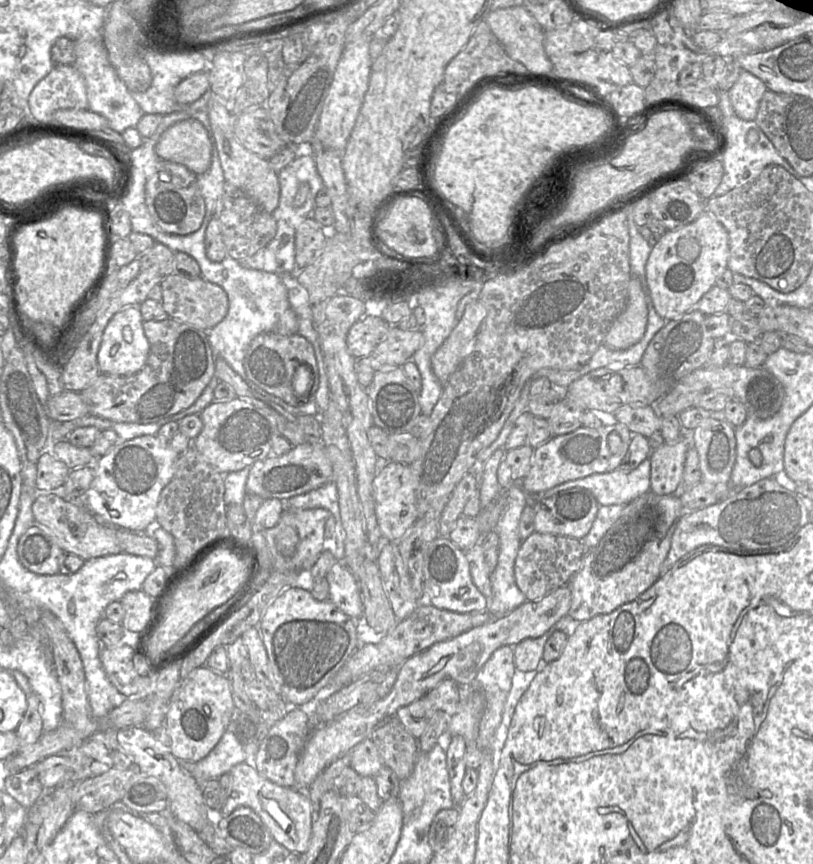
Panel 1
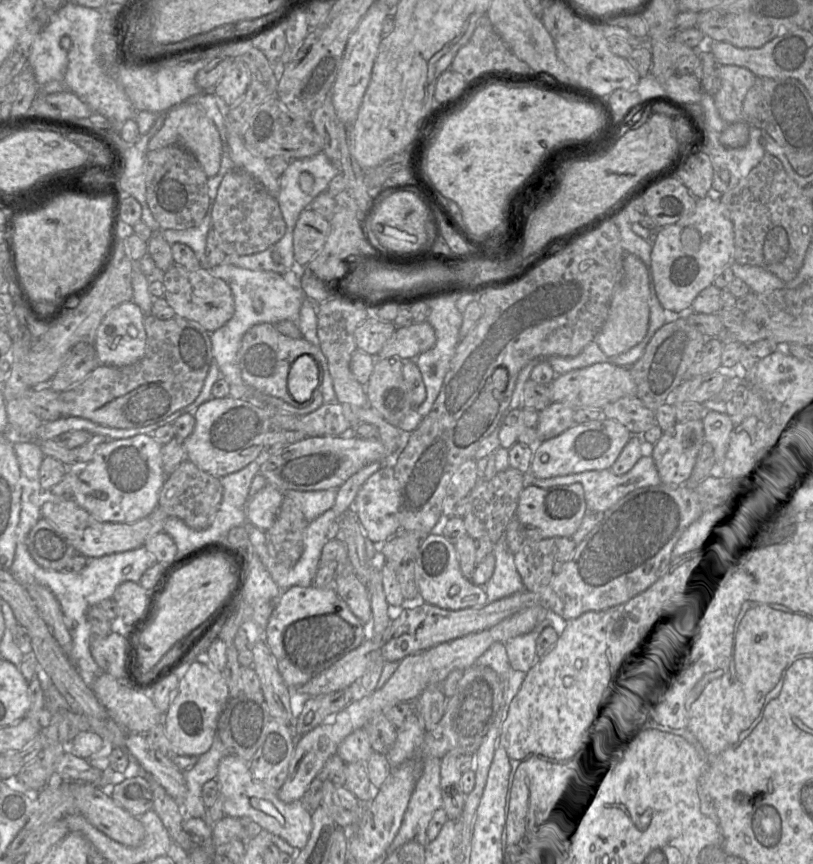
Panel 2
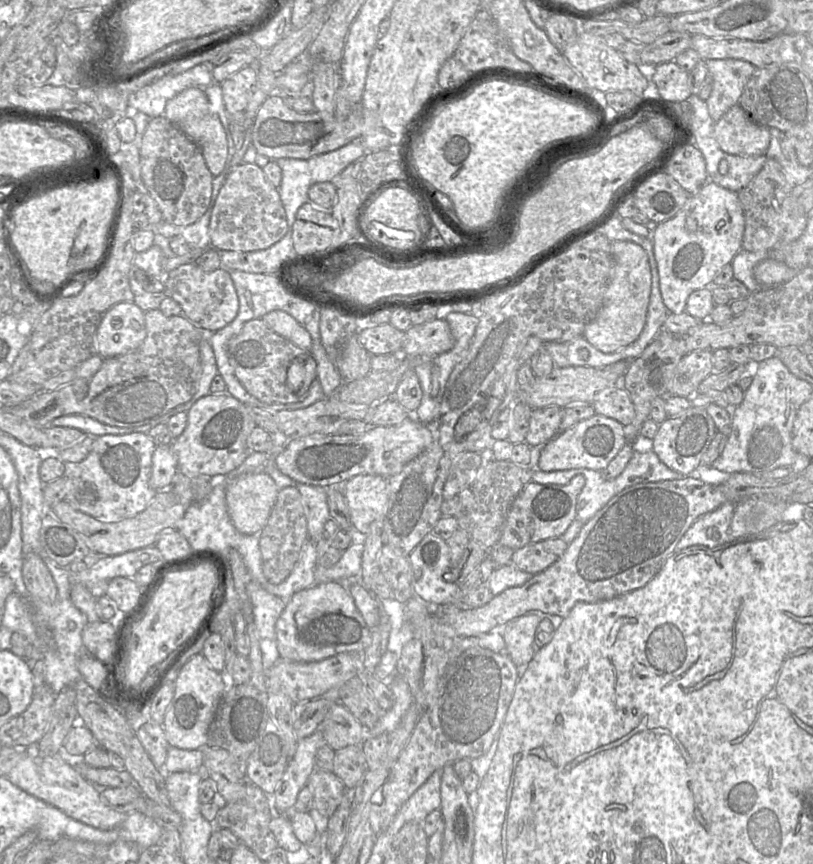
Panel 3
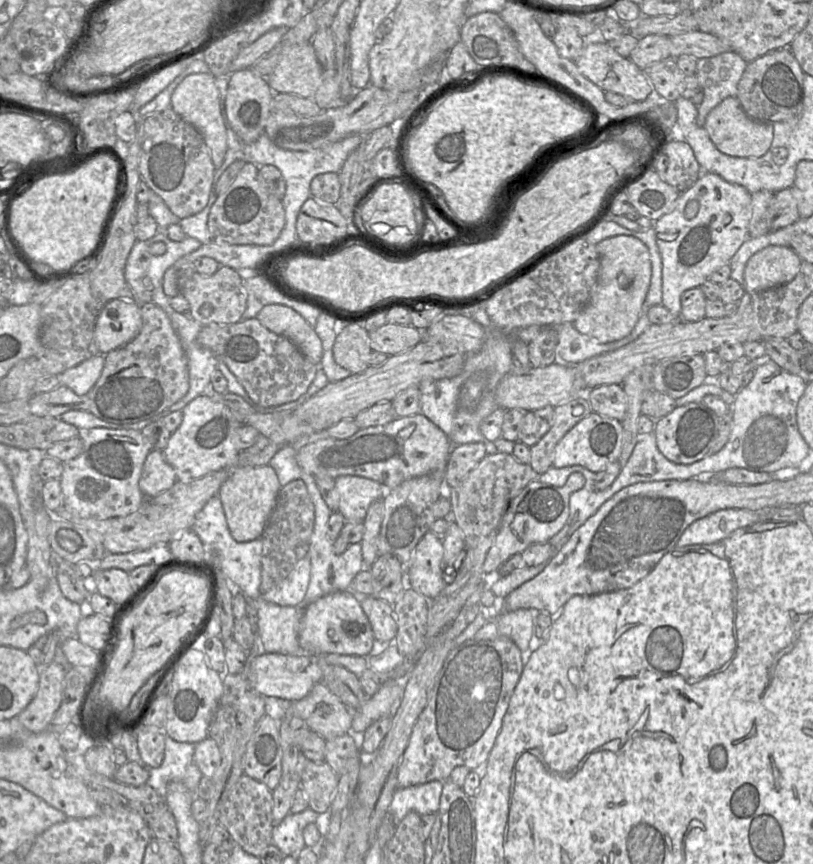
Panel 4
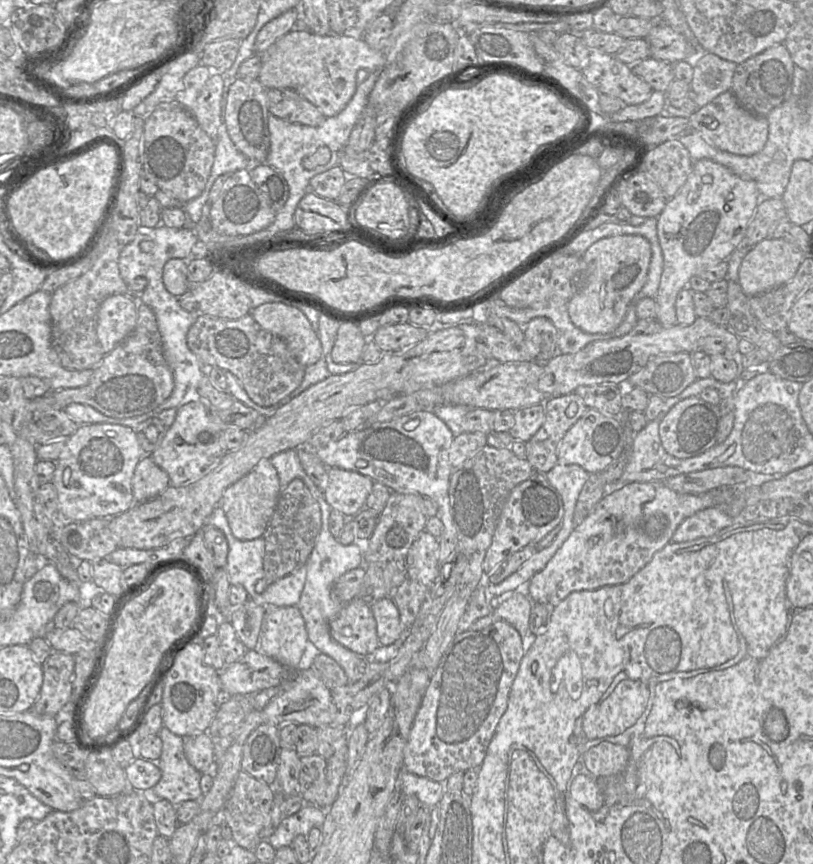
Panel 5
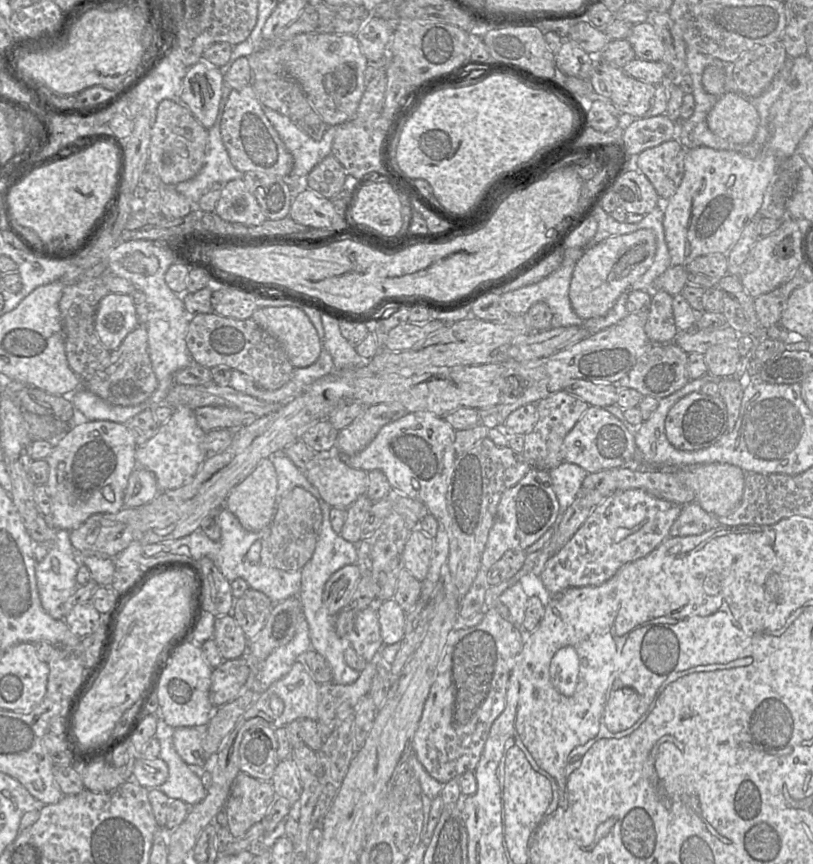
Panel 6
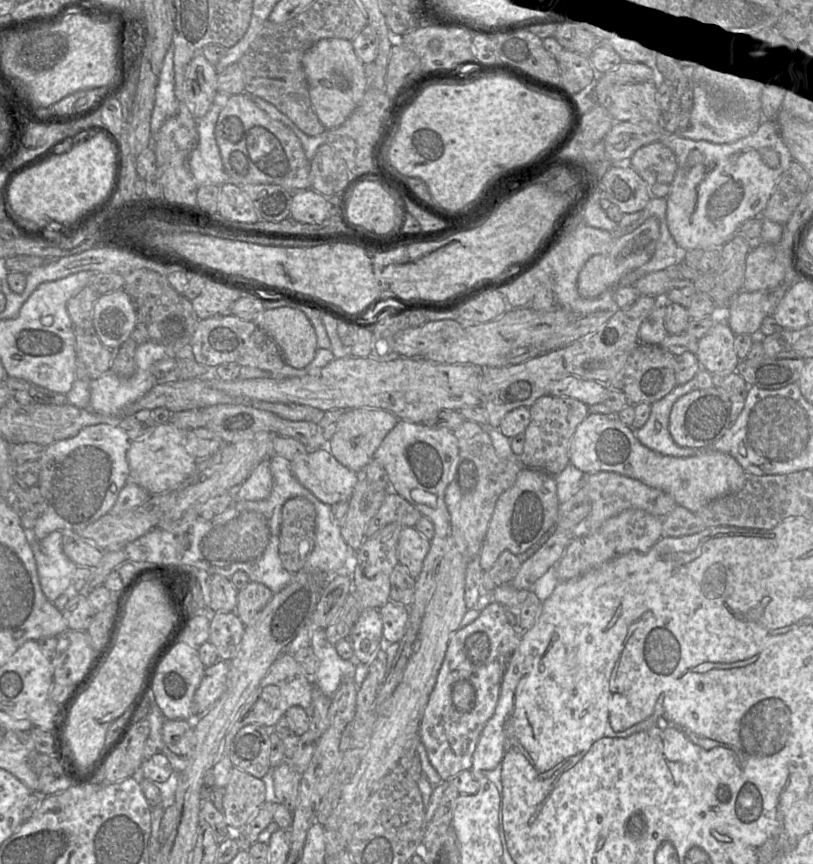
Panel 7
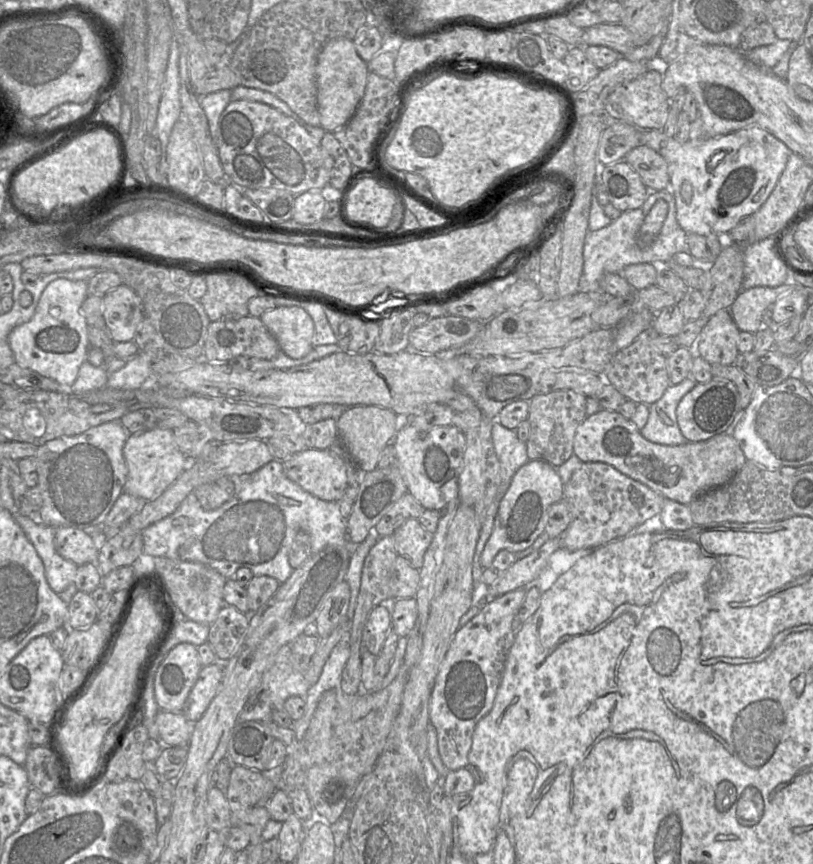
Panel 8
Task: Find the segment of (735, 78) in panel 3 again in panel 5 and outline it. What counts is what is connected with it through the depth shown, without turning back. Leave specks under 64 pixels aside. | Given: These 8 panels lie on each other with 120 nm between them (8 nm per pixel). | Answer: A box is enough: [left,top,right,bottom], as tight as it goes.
[687,52,738,109]

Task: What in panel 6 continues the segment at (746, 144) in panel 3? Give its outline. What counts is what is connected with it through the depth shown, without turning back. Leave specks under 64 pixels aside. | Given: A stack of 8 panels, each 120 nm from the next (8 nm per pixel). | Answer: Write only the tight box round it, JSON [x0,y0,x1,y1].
[707,92,760,144]

